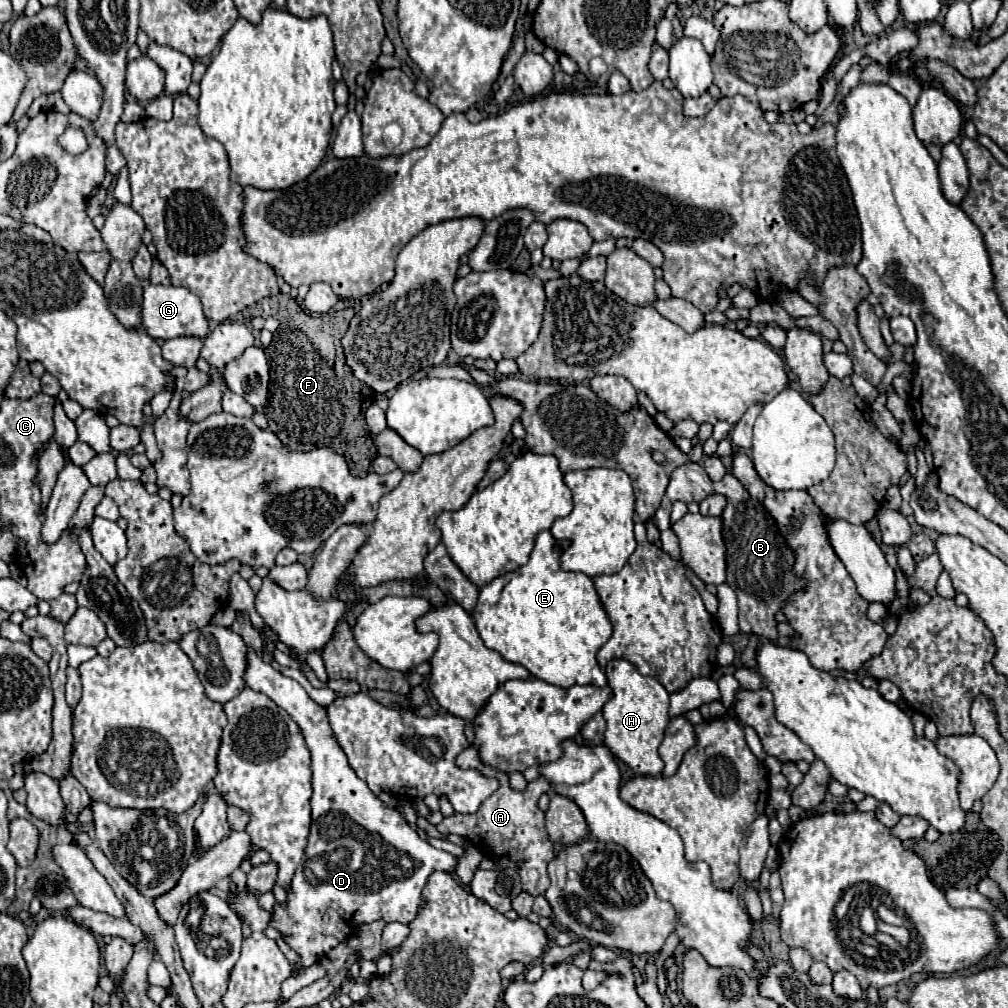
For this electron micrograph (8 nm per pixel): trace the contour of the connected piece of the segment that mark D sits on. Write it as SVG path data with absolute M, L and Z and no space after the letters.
M252 649L248 651L246 685L254 691L268 695L278 707L288 711L288 715L302 729L306 745L312 753L312 827L304 851L304 861L300 861L294 871L286 901L274 903L274 909L270 911L270 927L278 929L286 945L300 957L300 969L292 969L292 977L300 977L330 949L354 937L354 931L366 923L384 919L386 923L398 921L402 925L410 925L416 919L420 905L424 903L422 889L426 887L428 877L436 871L454 873L458 867L458 857L448 851L434 849L432 845L422 841L396 809L386 807L374 793L370 793L368 785L356 777L346 761L346 755L334 741L322 705L314 703L298 681L282 675L272 665L264 663Z

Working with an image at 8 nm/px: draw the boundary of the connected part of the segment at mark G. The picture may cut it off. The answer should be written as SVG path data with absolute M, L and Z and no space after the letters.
M146 285L142 289L142 329L154 339L172 339L180 335L204 337L208 333L208 321L202 313L202 303L194 293L174 285Z

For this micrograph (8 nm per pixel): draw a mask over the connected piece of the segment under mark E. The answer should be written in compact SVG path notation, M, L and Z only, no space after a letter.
M548 531L538 533L526 565L518 567L514 573L494 579L480 589L472 617L484 645L492 651L498 651L506 661L526 667L532 677L562 689L570 689L572 685L606 685L606 675L596 661L596 653L610 639L612 625L600 605L592 579L584 573L566 573L560 569L556 541Z

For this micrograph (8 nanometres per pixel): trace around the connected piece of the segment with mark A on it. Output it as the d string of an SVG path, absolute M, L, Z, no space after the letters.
M468 747L464 749L458 759L456 765L460 769L476 769L480 771L484 777L494 777L498 779L500 787L498 791L494 791L474 815L456 815L456 825L458 827L442 827L436 825L436 829L442 835L462 835L466 837L482 855L486 857L510 857L510 859L524 859L524 865L518 869L520 879L522 879L522 887L526 893L530 893L532 897L544 895L546 889L550 887L550 877L548 877L548 863L556 857L554 853L554 843L550 841L548 833L546 833L546 821L544 821L544 813L538 809L538 799L542 793L550 793L550 781L546 777L538 777L536 781L528 783L526 791L514 791L510 789L508 783L508 775L498 773L490 767L484 767L478 761L478 753L476 749Z

